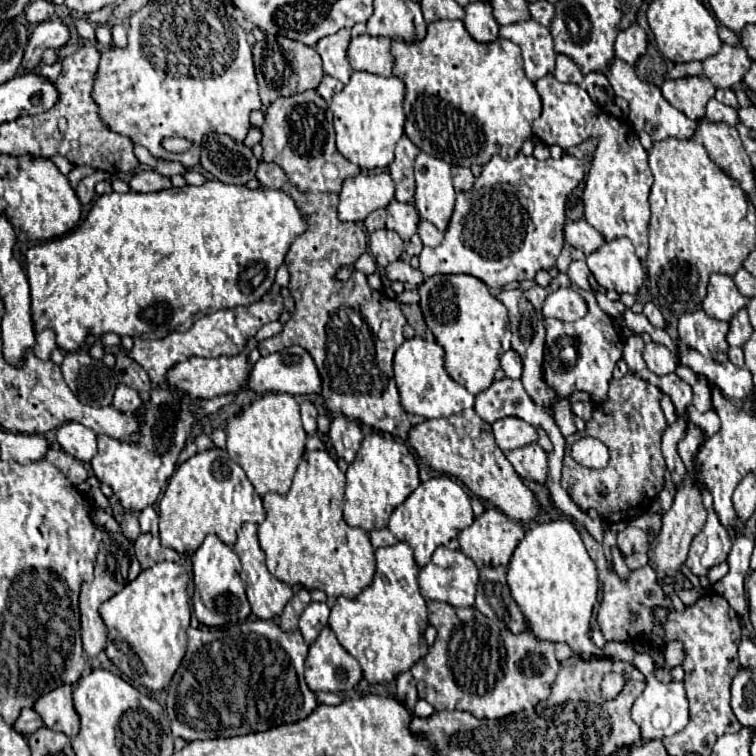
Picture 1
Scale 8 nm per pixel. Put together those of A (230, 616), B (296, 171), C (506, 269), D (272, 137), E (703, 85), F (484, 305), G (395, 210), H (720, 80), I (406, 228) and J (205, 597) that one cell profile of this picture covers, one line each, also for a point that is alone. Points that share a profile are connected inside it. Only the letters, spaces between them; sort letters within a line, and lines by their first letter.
A J
B D
C
E
F
G I
H

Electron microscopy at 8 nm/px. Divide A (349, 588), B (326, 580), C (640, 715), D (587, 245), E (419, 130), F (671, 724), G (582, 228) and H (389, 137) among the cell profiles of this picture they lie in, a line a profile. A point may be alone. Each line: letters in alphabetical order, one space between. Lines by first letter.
A B
C F
D G
E
H

